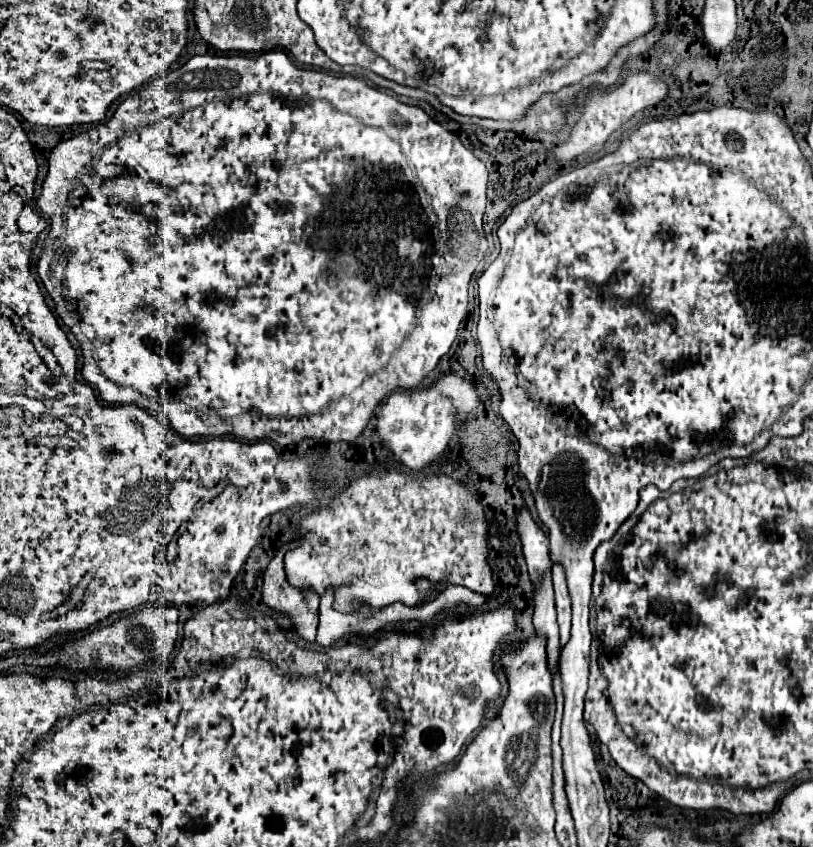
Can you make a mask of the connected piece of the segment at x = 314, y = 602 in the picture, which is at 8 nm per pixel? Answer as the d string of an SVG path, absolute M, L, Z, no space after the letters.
M296 542L282 546L282 550L276 554L276 558L270 560L270 564L264 572L262 598L270 608L290 614L296 632L304 640L314 642L316 626L318 626L318 600L320 600L320 596L312 588L292 586L284 574L286 572L284 570L284 554L296 546L298 546Z

